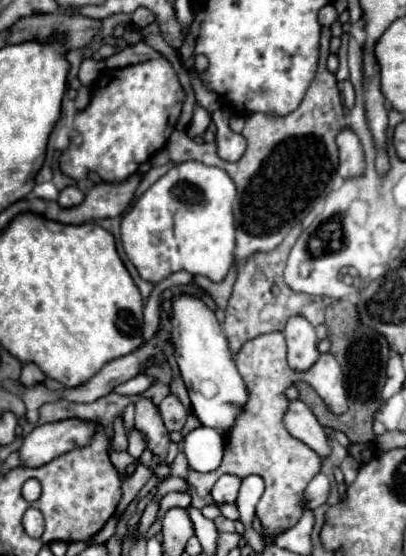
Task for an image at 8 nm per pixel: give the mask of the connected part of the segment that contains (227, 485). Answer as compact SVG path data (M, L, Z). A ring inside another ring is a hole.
M223 474L217 484L211 490L211 496L215 498L217 504L225 504L225 502L235 502L237 494L239 494L239 486L241 486L241 478L233 476L233 474Z

